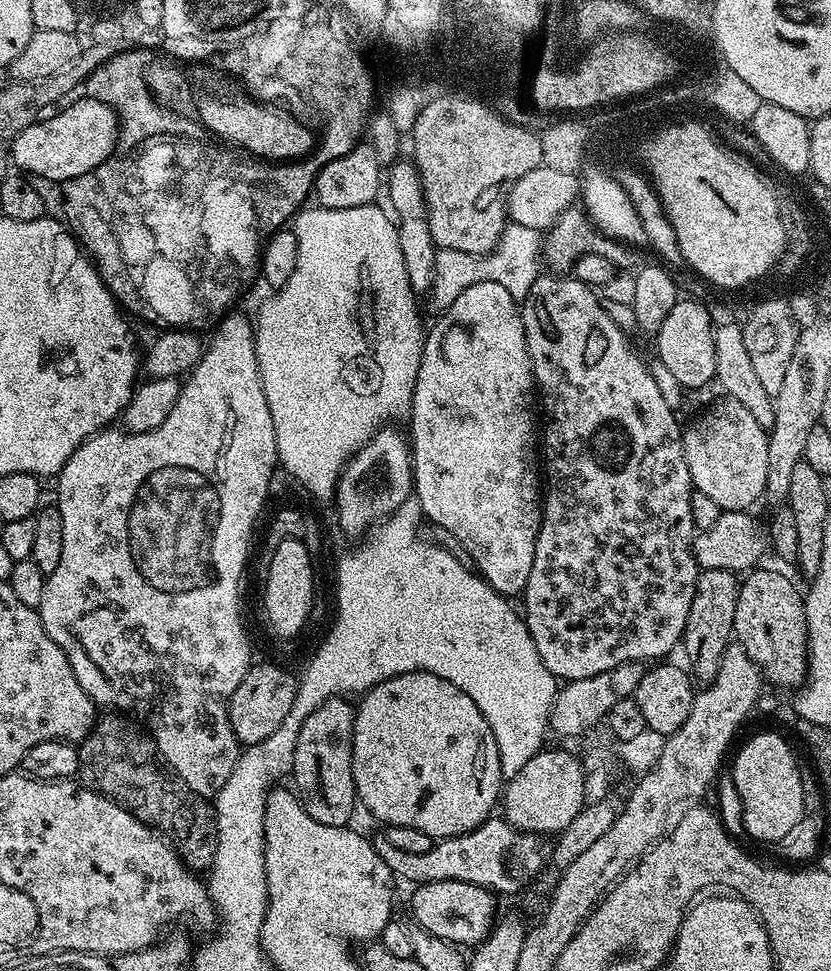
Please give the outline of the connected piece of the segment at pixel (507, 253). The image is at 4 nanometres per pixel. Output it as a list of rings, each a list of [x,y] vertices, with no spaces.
[[[508,222],[505,223],[504,233],[500,235],[497,248],[493,252],[486,253],[485,256],[475,256],[449,248],[439,249],[434,262],[432,290],[427,293],[426,300],[436,307],[437,313],[445,312],[454,302],[454,298],[458,298],[458,294],[480,282],[498,282],[498,286],[506,286],[506,290],[510,290],[512,296],[523,298],[541,274],[541,233],[530,230],[530,226],[518,226]]]

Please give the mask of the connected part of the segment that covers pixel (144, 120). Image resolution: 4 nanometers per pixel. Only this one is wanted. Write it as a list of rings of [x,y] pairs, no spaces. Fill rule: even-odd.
[[[136,49],[120,52],[99,65],[88,82],[89,92],[94,96],[99,96],[101,100],[108,101],[109,106],[116,112],[116,119],[120,122],[118,144],[124,150],[135,150],[141,147],[145,131],[152,133],[160,131],[166,134],[167,129],[177,126],[176,118],[156,108],[148,98],[148,92],[144,88],[144,56],[146,54],[136,54]]]

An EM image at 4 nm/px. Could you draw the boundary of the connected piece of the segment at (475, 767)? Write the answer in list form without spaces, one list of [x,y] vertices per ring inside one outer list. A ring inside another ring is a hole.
[[[409,670],[401,676],[387,677],[381,684],[373,684],[363,693],[361,704],[356,708],[354,722],[354,738],[352,739],[352,773],[356,783],[356,795],[362,808],[372,816],[377,816],[384,826],[414,826],[414,830],[422,830],[433,838],[461,836],[474,830],[493,815],[492,807],[497,807],[502,796],[502,776],[500,780],[500,748],[498,737],[488,725],[488,718],[482,714],[478,706],[474,706],[474,698],[470,698],[454,682],[441,676],[435,676],[423,670]]]

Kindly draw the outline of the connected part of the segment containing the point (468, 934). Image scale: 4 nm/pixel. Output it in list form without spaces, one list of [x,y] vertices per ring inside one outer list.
[[[430,882],[411,889],[412,916],[416,919],[415,927],[421,932],[429,932],[457,946],[475,946],[481,944],[492,933],[492,927],[497,922],[497,893],[489,888],[476,886],[474,882]]]

